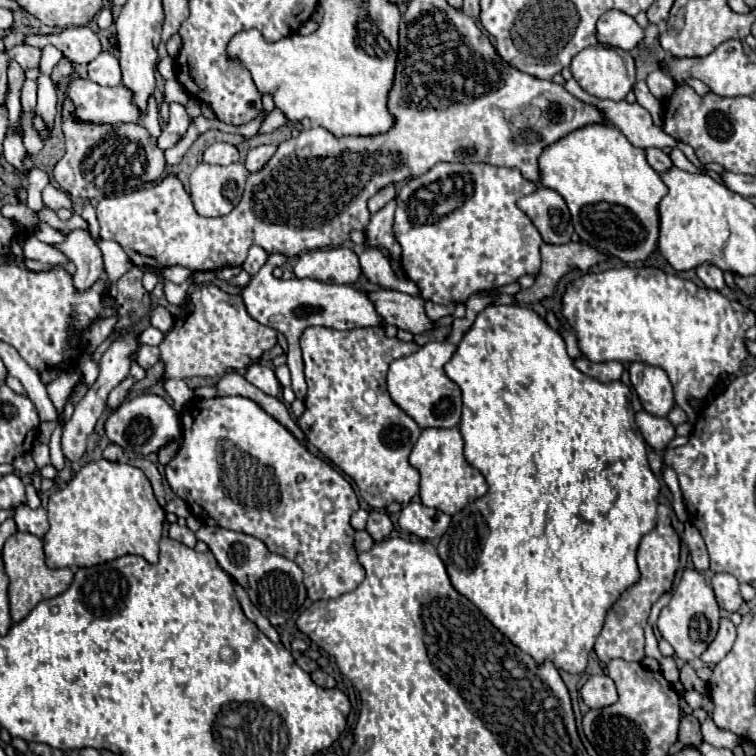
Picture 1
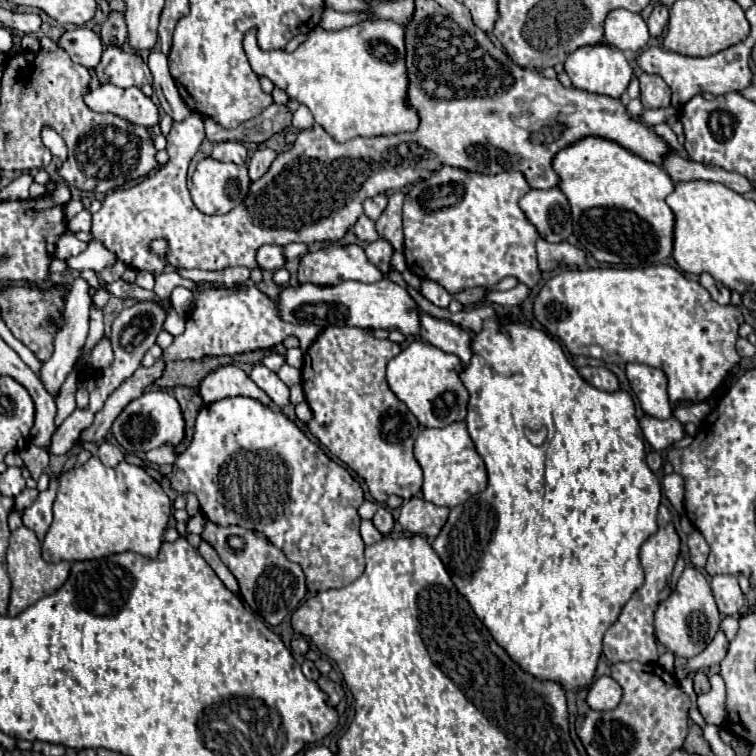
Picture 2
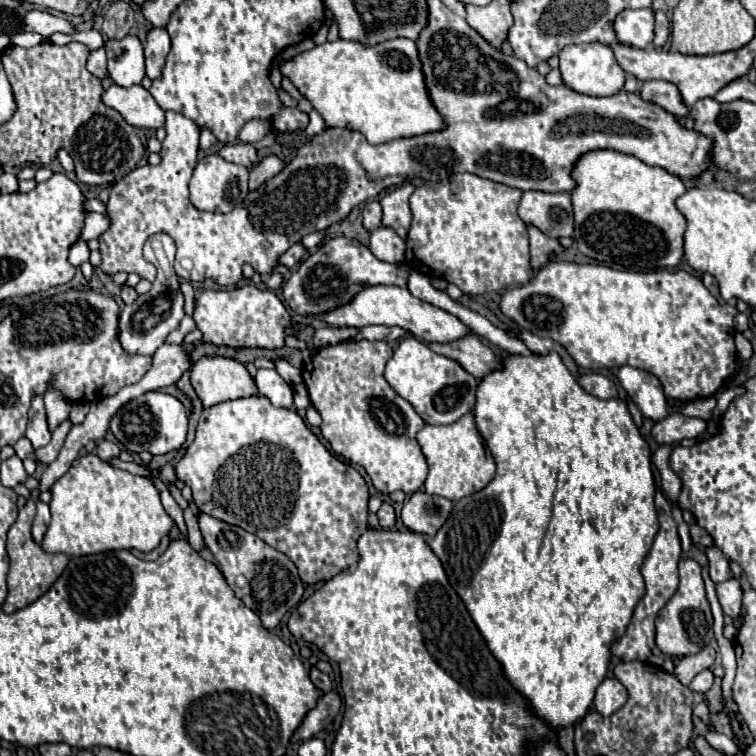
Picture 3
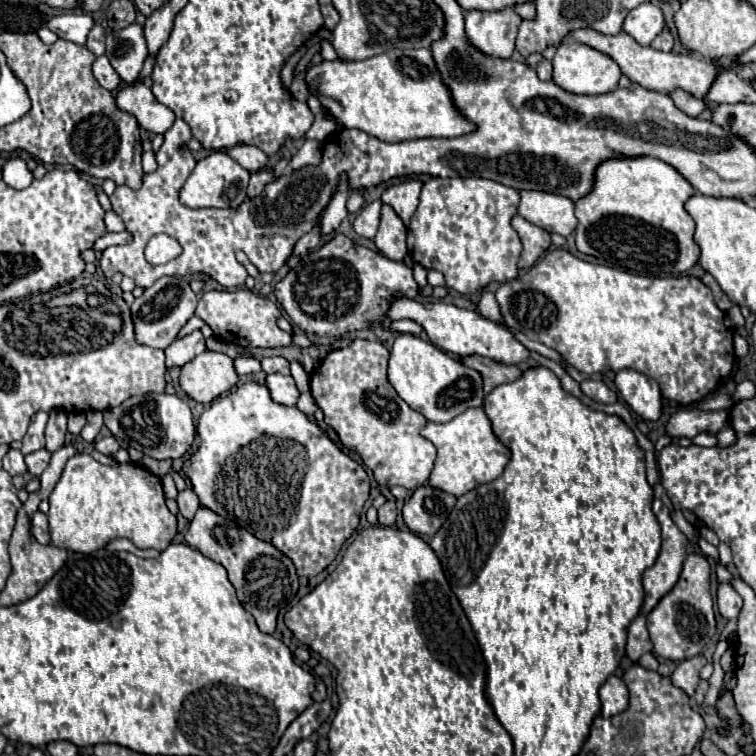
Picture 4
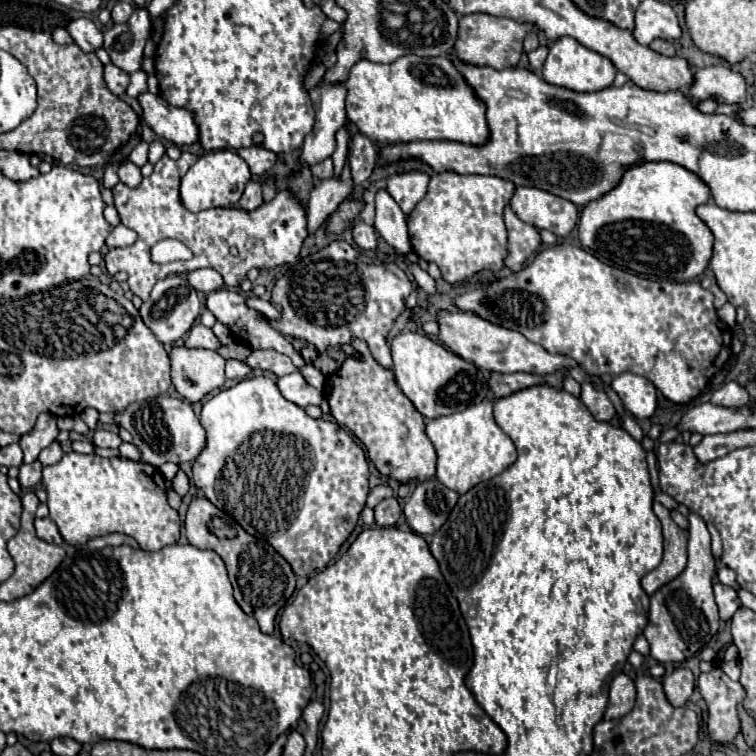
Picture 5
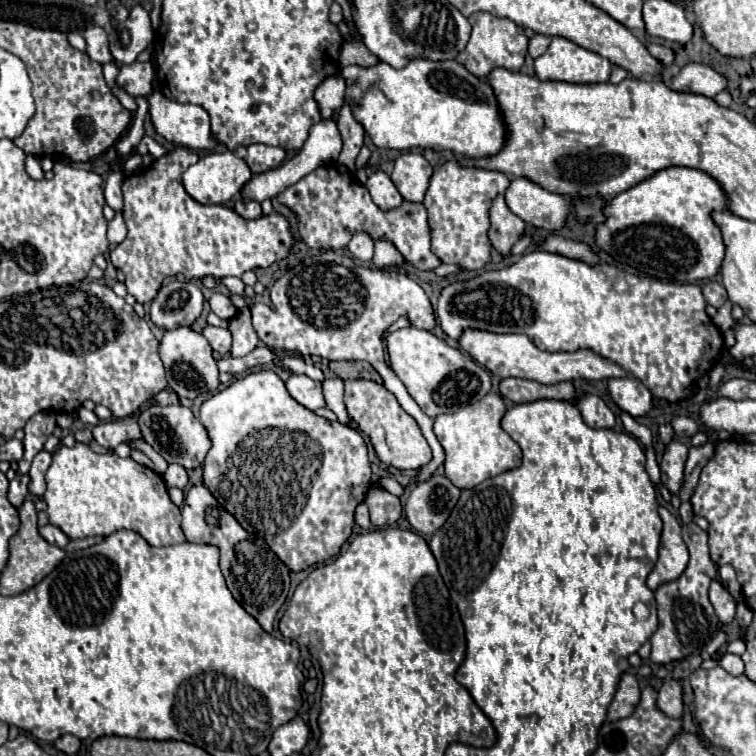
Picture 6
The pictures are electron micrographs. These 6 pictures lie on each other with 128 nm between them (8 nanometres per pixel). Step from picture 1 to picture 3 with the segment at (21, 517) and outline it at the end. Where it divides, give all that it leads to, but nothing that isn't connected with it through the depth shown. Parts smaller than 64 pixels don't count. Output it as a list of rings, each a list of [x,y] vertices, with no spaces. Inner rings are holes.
[[[38,500],[36,502],[36,516],[34,516],[34,524],[32,524],[32,536],[34,536],[36,544],[42,542],[42,536],[48,528],[48,522],[50,522],[50,508],[46,502]]]

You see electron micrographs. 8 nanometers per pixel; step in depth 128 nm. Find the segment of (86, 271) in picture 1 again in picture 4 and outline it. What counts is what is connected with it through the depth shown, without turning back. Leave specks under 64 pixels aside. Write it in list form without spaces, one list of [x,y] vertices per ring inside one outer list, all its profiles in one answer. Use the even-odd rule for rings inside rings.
[[[52,408],[48,412],[48,424],[46,424],[46,450],[56,452],[58,448],[64,446],[64,436],[66,436],[66,412],[62,408]]]

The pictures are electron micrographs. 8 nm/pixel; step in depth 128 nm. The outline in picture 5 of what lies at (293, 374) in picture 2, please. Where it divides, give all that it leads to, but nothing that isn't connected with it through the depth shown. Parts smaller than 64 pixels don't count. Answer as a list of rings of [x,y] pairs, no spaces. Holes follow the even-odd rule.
[[[254,350],[248,358],[246,358],[248,366],[254,370],[264,370],[264,372],[272,372],[276,376],[284,376],[290,372],[296,372],[298,368],[292,364],[292,360],[276,350]]]

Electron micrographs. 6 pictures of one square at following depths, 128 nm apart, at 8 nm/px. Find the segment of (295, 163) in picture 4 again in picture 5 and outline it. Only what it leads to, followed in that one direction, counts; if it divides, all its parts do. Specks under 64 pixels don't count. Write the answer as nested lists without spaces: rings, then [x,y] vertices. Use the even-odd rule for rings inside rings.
[[[327,158],[321,163],[311,166],[310,171],[313,176],[318,177],[319,179],[329,179],[333,177],[334,168],[332,159]]]

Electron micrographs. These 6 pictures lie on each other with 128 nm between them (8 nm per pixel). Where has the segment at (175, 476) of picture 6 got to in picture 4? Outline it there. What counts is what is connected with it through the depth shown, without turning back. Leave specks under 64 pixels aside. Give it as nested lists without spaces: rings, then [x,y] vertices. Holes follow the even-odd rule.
[[[186,488],[184,492],[180,492],[178,498],[176,498],[176,502],[178,502],[178,506],[180,506],[180,514],[182,514],[184,518],[192,518],[192,516],[196,514],[198,506],[200,506],[198,496],[196,496],[190,488]]]

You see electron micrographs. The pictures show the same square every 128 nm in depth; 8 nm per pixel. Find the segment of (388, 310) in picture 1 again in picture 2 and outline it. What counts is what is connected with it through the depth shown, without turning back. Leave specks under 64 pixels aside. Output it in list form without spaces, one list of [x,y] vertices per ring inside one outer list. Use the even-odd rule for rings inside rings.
[[[420,310],[420,338],[444,352],[456,354],[464,364],[468,364],[470,352],[470,332],[462,330],[452,322],[438,320]]]

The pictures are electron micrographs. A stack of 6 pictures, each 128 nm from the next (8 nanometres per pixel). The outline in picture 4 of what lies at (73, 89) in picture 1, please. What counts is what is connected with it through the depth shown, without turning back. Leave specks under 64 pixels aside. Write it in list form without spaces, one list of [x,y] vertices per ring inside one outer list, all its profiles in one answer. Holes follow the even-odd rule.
[[[144,84],[124,86],[116,94],[116,106],[128,114],[132,114],[142,128],[154,134],[164,134],[174,124],[174,112],[160,104],[152,90]]]

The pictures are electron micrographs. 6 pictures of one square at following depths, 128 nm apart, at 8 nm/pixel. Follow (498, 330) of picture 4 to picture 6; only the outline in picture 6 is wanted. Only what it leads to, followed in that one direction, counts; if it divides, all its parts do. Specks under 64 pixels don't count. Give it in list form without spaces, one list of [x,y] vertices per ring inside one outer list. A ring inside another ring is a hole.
[[[466,328],[460,338],[458,338],[458,346],[460,350],[464,350],[466,354],[470,354],[480,366],[484,366],[486,370],[490,370],[494,376],[498,378],[508,378],[508,376],[516,376],[516,378],[528,378],[528,380],[536,380],[542,384],[556,384],[556,382],[564,382],[564,380],[576,380],[576,378],[584,378],[584,380],[608,380],[608,378],[620,378],[626,376],[626,372],[594,354],[592,350],[576,350],[576,352],[542,352],[538,350],[528,336],[524,334],[494,334],[494,332],[480,332],[480,330],[472,330]]]

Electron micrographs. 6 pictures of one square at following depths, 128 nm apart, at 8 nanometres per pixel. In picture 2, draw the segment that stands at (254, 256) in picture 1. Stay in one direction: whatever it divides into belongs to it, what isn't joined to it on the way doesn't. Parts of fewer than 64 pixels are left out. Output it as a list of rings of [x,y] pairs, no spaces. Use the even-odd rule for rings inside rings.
[[[260,246],[256,252],[256,262],[262,270],[276,270],[284,266],[284,256],[280,246]]]

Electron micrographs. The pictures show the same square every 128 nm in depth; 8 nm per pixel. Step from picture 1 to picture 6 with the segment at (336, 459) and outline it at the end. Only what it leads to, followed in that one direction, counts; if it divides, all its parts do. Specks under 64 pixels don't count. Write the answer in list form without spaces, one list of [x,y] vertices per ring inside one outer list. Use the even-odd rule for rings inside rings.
[[[366,378],[348,380],[344,390],[344,404],[346,404],[348,416],[358,424],[358,430],[370,438],[380,462],[394,466],[398,470],[418,470],[430,462],[432,452],[420,426],[398,404],[394,394],[388,392],[382,384]]]

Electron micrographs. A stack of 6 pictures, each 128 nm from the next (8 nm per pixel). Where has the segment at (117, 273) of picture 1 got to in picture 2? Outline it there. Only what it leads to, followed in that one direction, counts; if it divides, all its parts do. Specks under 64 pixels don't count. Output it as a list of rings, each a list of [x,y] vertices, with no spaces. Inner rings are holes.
[[[83,209],[80,214],[74,216],[74,220],[70,222],[70,228],[72,228],[72,232],[90,232],[90,224],[92,224],[90,212]],[[104,246],[98,248],[98,250],[102,250],[102,252],[82,253],[77,257],[70,257],[66,260],[66,264],[70,264],[70,268],[72,270],[78,270],[78,272],[82,272],[82,270],[102,272],[104,268],[110,268],[110,266],[116,264],[116,256],[110,250],[106,250]]]

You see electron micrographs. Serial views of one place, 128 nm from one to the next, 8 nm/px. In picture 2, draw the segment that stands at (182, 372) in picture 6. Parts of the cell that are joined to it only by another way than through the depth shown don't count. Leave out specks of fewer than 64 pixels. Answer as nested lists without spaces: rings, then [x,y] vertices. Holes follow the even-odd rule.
[[[220,366],[216,372],[210,372],[202,382],[200,382],[200,396],[204,398],[206,404],[222,400],[222,398],[230,398],[230,396],[248,396],[254,398],[258,402],[262,402],[264,406],[270,406],[272,410],[280,410],[276,404],[272,404],[272,400],[268,400],[268,396],[264,396],[264,392],[260,392],[260,388],[256,388],[256,384],[252,384],[252,380],[236,366]]]

